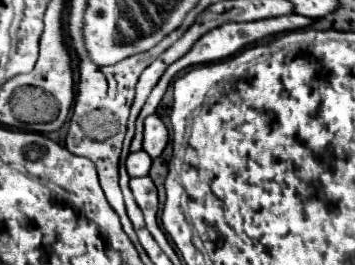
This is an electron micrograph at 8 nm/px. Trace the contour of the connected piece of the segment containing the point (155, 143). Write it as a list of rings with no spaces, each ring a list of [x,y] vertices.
[[[149,115],[145,119],[145,139],[143,139],[143,151],[149,153],[151,159],[159,157],[169,143],[169,131],[159,115]]]

